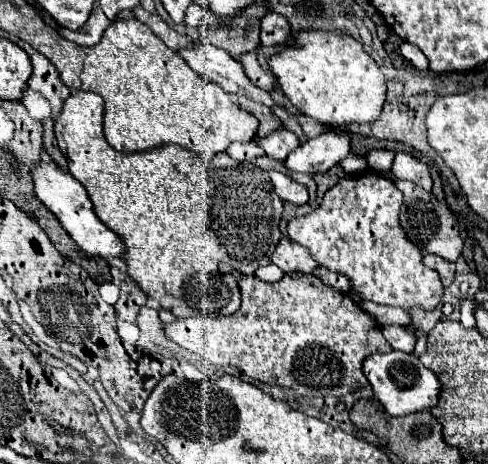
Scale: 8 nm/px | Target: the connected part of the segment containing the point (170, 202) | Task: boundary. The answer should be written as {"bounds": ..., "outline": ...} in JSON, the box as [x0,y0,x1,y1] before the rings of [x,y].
{"bounds":[55,91,283,317],"outline":[[[77,91],[63,105],[63,111],[55,121],[55,135],[59,149],[69,161],[69,173],[87,189],[95,213],[125,241],[127,253],[123,259],[129,277],[133,277],[149,297],[175,317],[221,317],[235,313],[241,303],[237,279],[228,273],[229,266],[221,261],[231,261],[237,255],[243,255],[245,259],[259,259],[259,267],[269,265],[271,253],[281,239],[279,219],[283,201],[273,191],[269,175],[253,163],[233,161],[227,153],[217,153],[211,161],[205,161],[199,153],[181,145],[161,145],[151,151],[119,153],[105,141],[101,117],[103,97],[89,91]]]}

